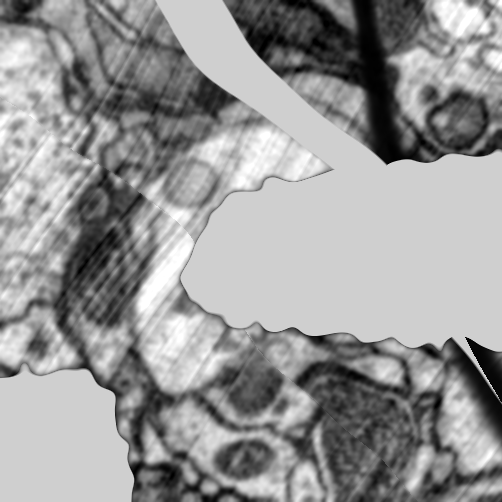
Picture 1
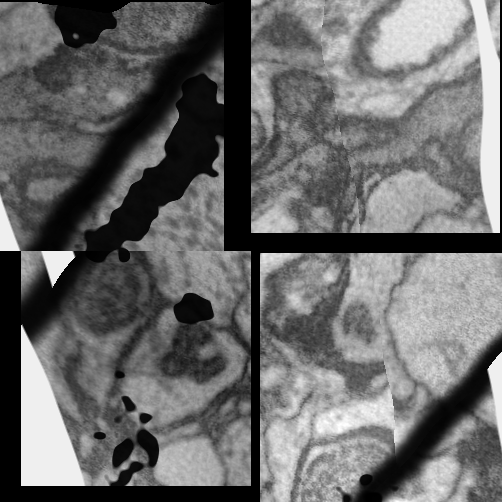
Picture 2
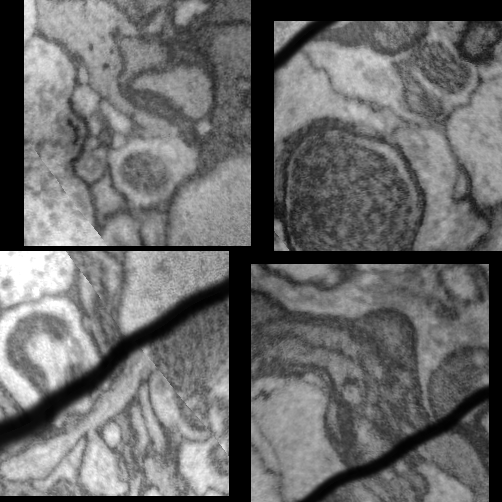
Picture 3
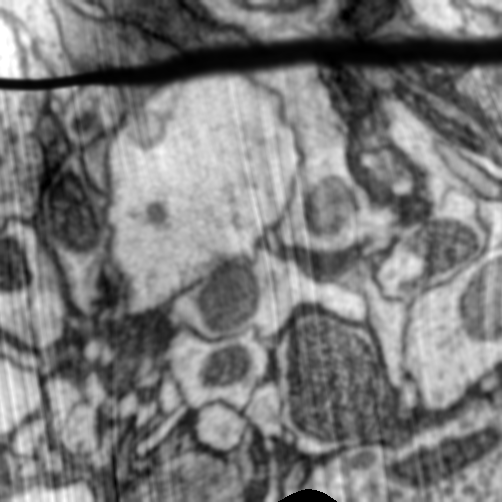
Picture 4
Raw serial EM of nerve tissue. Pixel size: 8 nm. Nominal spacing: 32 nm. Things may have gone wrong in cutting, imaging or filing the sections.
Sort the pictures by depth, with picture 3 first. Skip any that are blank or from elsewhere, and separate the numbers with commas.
3, 2, 4, 1

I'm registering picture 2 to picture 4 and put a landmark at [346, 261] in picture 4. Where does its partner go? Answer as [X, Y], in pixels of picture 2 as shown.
[336, 378]

